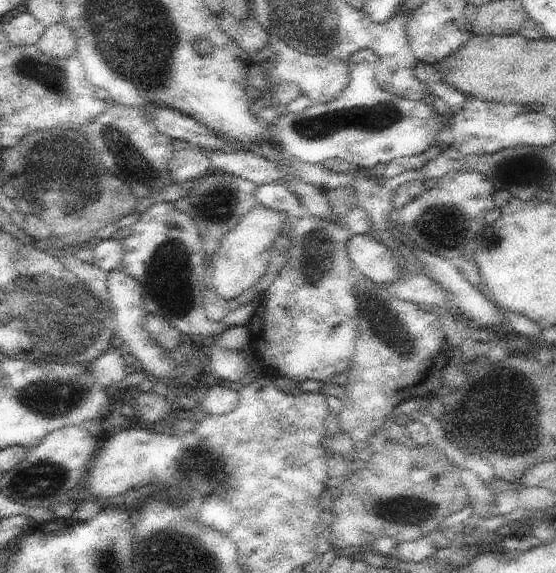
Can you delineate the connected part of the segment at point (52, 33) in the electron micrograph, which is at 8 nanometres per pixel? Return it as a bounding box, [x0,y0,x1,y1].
[37,21,77,58]

